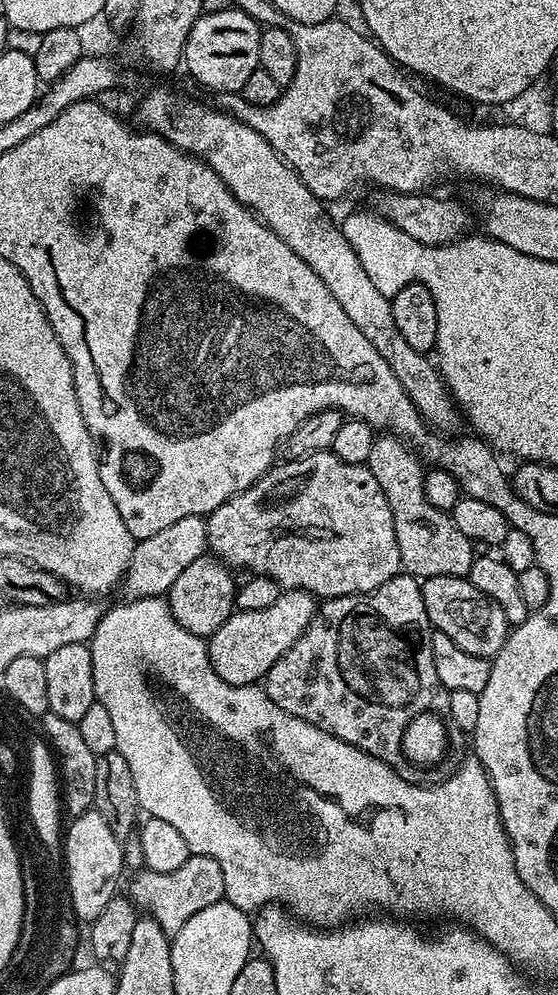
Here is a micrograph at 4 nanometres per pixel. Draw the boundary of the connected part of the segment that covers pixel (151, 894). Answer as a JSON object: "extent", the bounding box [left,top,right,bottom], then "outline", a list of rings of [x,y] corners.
{"extent":[126,855,224,934],"outline":[[[189,855],[187,862],[178,866],[178,870],[170,870],[170,874],[140,870],[133,876],[136,877],[126,889],[127,895],[141,913],[151,916],[169,934],[182,930],[198,910],[206,910],[206,906],[214,906],[214,902],[224,899],[222,866],[209,856]]]}

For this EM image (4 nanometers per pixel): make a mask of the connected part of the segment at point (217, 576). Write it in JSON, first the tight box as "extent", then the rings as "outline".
{"extent":[166,554,238,638],"outline":[[[211,554],[194,558],[178,578],[174,578],[174,586],[166,593],[168,608],[172,616],[186,631],[195,636],[210,638],[230,618],[236,608],[236,589],[238,580],[235,580],[233,569],[224,561]]]}

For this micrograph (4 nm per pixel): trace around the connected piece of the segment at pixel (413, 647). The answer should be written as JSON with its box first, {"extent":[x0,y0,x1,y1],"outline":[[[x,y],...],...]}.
{"extent":[262,574,450,783],"outline":[[[401,574],[390,578],[390,582],[382,582],[373,592],[363,592],[357,596],[333,596],[325,599],[319,605],[316,617],[306,626],[302,638],[269,670],[262,681],[262,687],[267,696],[272,699],[286,714],[294,714],[294,718],[302,718],[302,722],[310,722],[310,726],[318,726],[318,730],[326,730],[326,734],[334,734],[334,738],[342,738],[342,742],[350,742],[350,746],[358,746],[358,750],[370,753],[374,758],[386,762],[398,774],[398,778],[406,778],[406,782],[415,783],[415,775],[411,771],[410,762],[404,761],[402,754],[402,734],[406,734],[406,726],[414,718],[418,718],[427,712],[433,712],[436,716],[447,718],[450,714],[450,698],[448,689],[442,686],[438,678],[438,670],[434,670],[434,654],[432,653],[432,638],[426,606],[422,602],[421,581],[415,576]]]}

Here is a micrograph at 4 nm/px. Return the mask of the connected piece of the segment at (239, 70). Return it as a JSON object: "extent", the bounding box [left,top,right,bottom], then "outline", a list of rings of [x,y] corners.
{"extent":[182,6,261,94],"outline":[[[229,6],[229,8],[220,8],[217,12],[205,11],[197,21],[194,22],[193,29],[190,30],[189,37],[186,40],[184,53],[182,57],[183,67],[188,67],[188,72],[204,88],[209,88],[212,94],[221,92],[239,92],[242,86],[246,86],[250,74],[260,66],[258,58],[258,42],[260,41],[261,25],[256,23],[254,18],[250,18],[239,8]]]}

